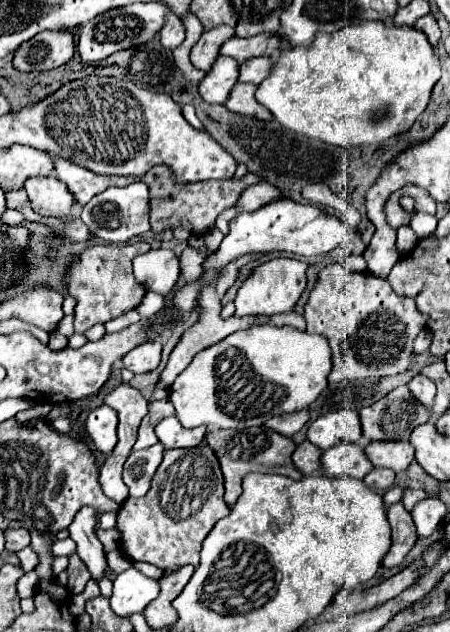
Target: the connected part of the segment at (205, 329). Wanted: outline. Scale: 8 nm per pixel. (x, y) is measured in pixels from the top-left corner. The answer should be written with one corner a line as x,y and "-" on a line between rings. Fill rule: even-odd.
247,255
247,257
241,257
241,259
233,261
233,263
229,263
229,267
225,267
225,269
221,271
221,275
217,277
217,281
205,285
205,291
201,293
201,303
199,303
199,305
201,305
199,321
197,321
193,327
189,327
189,329
181,335
179,343
175,345
175,349
173,349
171,355
169,355
169,361
167,361
165,369
163,369
161,375
159,375
159,383
171,387
173,381
177,379
177,375
191,363
191,359
193,359
201,349
219,343
221,339
225,339
227,335
231,335
231,333
235,333
235,331
239,331
239,329
249,329
249,327
253,327
253,323
255,323
255,325
265,325
265,323
269,323
269,325
275,325
275,327
285,327
285,325
289,325
289,327
295,327
295,329
299,329
299,331
301,331
301,329
305,331
305,319
303,319
303,315
299,315
299,313
281,313
281,315
271,315
271,317
241,317
241,319
239,319
239,317
229,317
229,319
223,319
223,317
221,317
221,299
223,299
225,291
235,283
239,269
241,269
245,263
249,263
249,261
257,259
257,257
259,257
259,255

